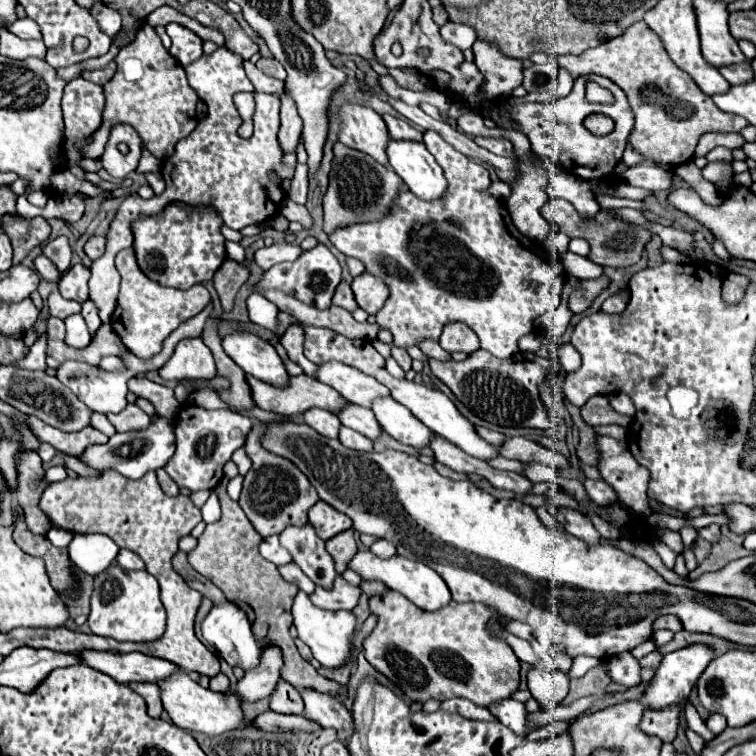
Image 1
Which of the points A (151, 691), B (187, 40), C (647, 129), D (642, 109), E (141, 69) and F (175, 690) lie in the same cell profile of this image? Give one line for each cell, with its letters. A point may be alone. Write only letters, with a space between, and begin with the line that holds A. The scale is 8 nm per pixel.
A
B
C D
E
F

